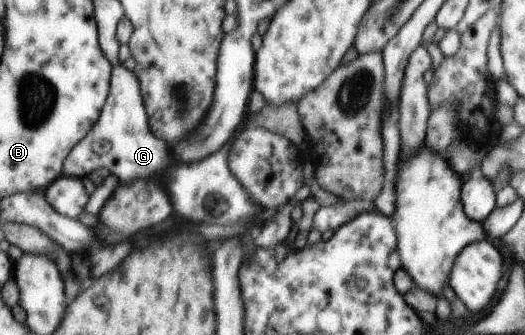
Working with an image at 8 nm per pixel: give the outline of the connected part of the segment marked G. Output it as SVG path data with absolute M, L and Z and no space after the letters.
M120 64L112 68L110 94L100 119L86 139L74 147L66 158L64 175L84 180L94 170L106 168L111 175L118 176L122 184L132 184L136 180L156 180L166 186L170 200L182 218L220 226L232 226L234 222L240 224L248 220L260 223L265 209L253 199L249 190L230 169L230 154L236 136L238 133L216 154L184 166L184 162L172 154L168 144L156 138L152 132L137 73Z

